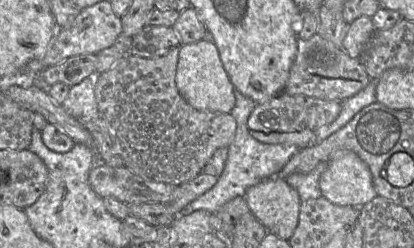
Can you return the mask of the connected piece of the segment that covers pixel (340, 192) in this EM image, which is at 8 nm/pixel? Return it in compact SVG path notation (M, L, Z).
M353 151L337 152L319 180L322 197L339 206L363 207L377 197L368 165Z

